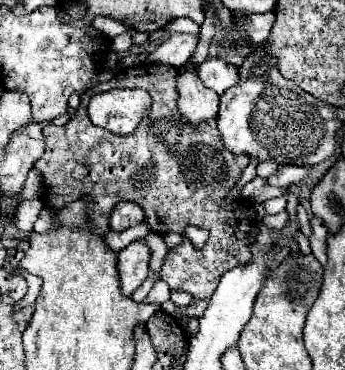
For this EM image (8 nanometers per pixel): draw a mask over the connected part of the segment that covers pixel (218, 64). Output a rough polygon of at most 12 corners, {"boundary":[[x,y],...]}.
{"boundary":[[222,58],[198,66],[198,78],[216,94],[238,84],[238,70]]}

